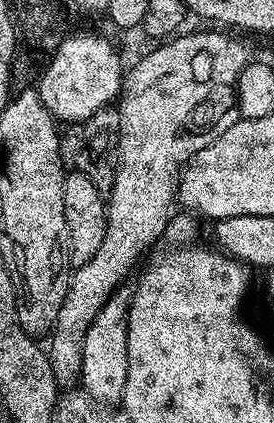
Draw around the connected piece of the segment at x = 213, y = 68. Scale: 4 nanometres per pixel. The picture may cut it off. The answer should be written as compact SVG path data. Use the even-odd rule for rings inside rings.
M217 28L209 29L213 30L201 30L198 34L182 33L180 36L162 41L154 45L157 47L150 54L143 55L130 70L128 67L124 71L119 105L116 107L119 114L117 172L107 200L103 244L88 261L72 271L69 291L65 294L63 308L59 308L57 324L48 339L49 363L58 387L72 387L80 379L83 346L91 324L99 316L110 296L126 285L125 277L136 268L137 261L170 229L175 217L173 205L176 207L179 202L181 171L189 165L196 154L207 148L207 144L223 136L223 132L227 132L227 128L231 128L231 124L235 124L238 120L237 81L243 68L249 65L251 55L239 39L229 35L232 33L222 32Z

